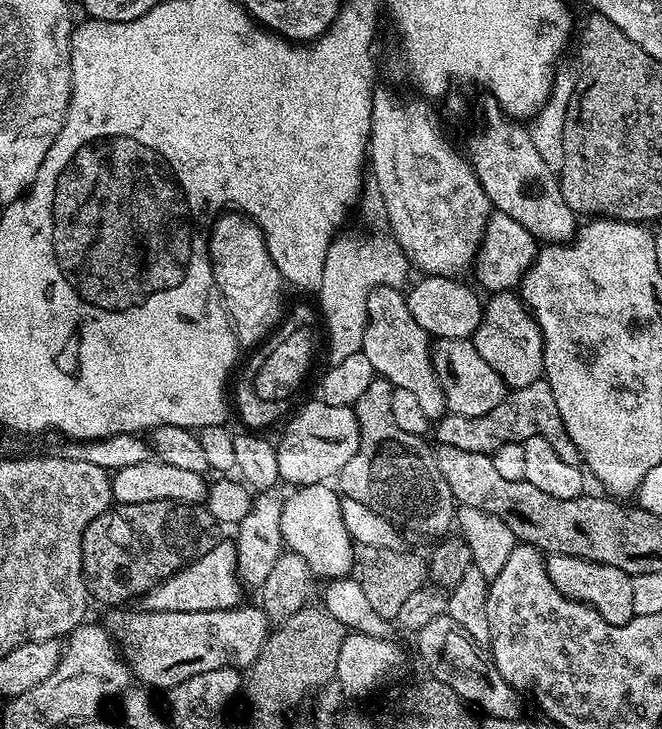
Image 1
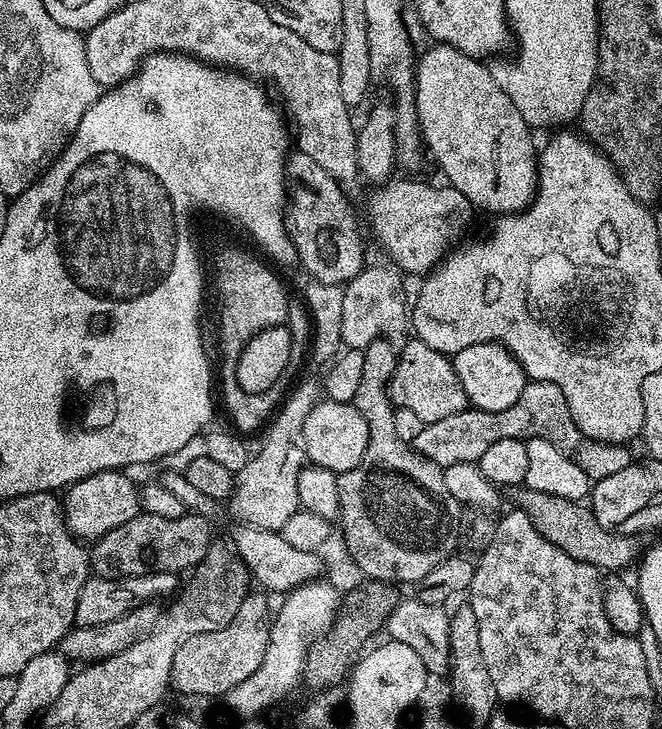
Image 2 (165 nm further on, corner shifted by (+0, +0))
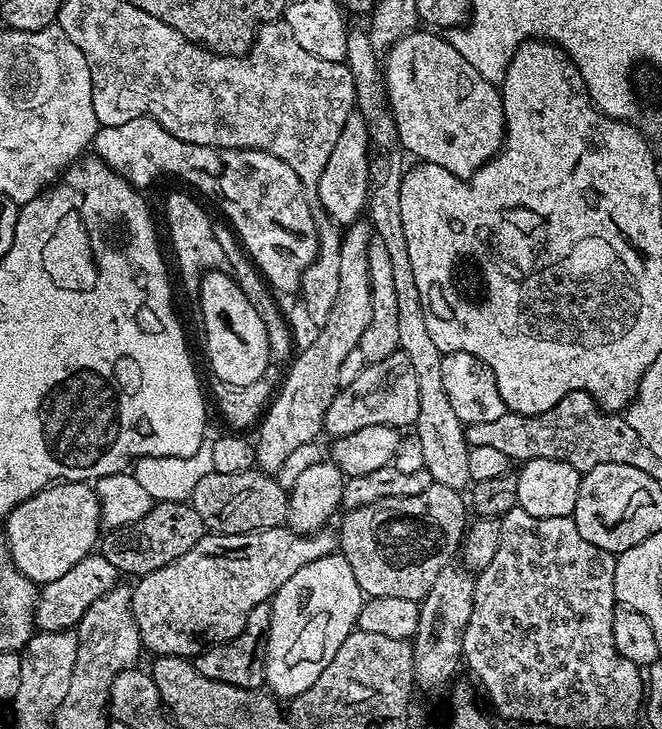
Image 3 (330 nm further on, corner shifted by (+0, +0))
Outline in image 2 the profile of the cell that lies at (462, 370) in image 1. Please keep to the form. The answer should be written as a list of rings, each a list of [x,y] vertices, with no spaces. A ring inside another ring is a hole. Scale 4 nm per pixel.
[[[415,338],[409,339],[403,347],[399,349],[396,369],[388,383],[388,396],[396,408],[405,408],[418,414],[426,425],[438,422],[438,418],[450,418],[469,407],[462,382],[458,382],[458,374],[445,353],[434,350],[426,346],[426,342]]]

